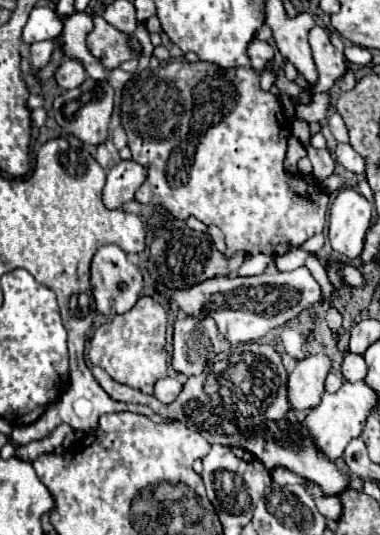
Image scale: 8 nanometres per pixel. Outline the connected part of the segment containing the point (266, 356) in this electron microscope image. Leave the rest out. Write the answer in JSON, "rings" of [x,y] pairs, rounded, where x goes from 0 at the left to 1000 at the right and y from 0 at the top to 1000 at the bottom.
{"rings":[[[655,639],[576,658],[561,673],[550,673],[534,699],[487,714],[482,733],[445,759],[424,755],[408,740],[308,718],[261,684],[245,684],[245,703],[292,744],[382,755],[429,781],[476,785],[492,800],[529,807],[550,830],[629,834],[676,852],[703,879],[745,871],[787,890],[803,890],[808,897],[824,897],[855,923],[897,923],[918,905],[918,893],[897,886],[850,845],[829,837],[808,800],[787,793],[776,778],[755,778],[771,770],[755,751],[755,695],[745,688],[739,662],[718,643]]]}

